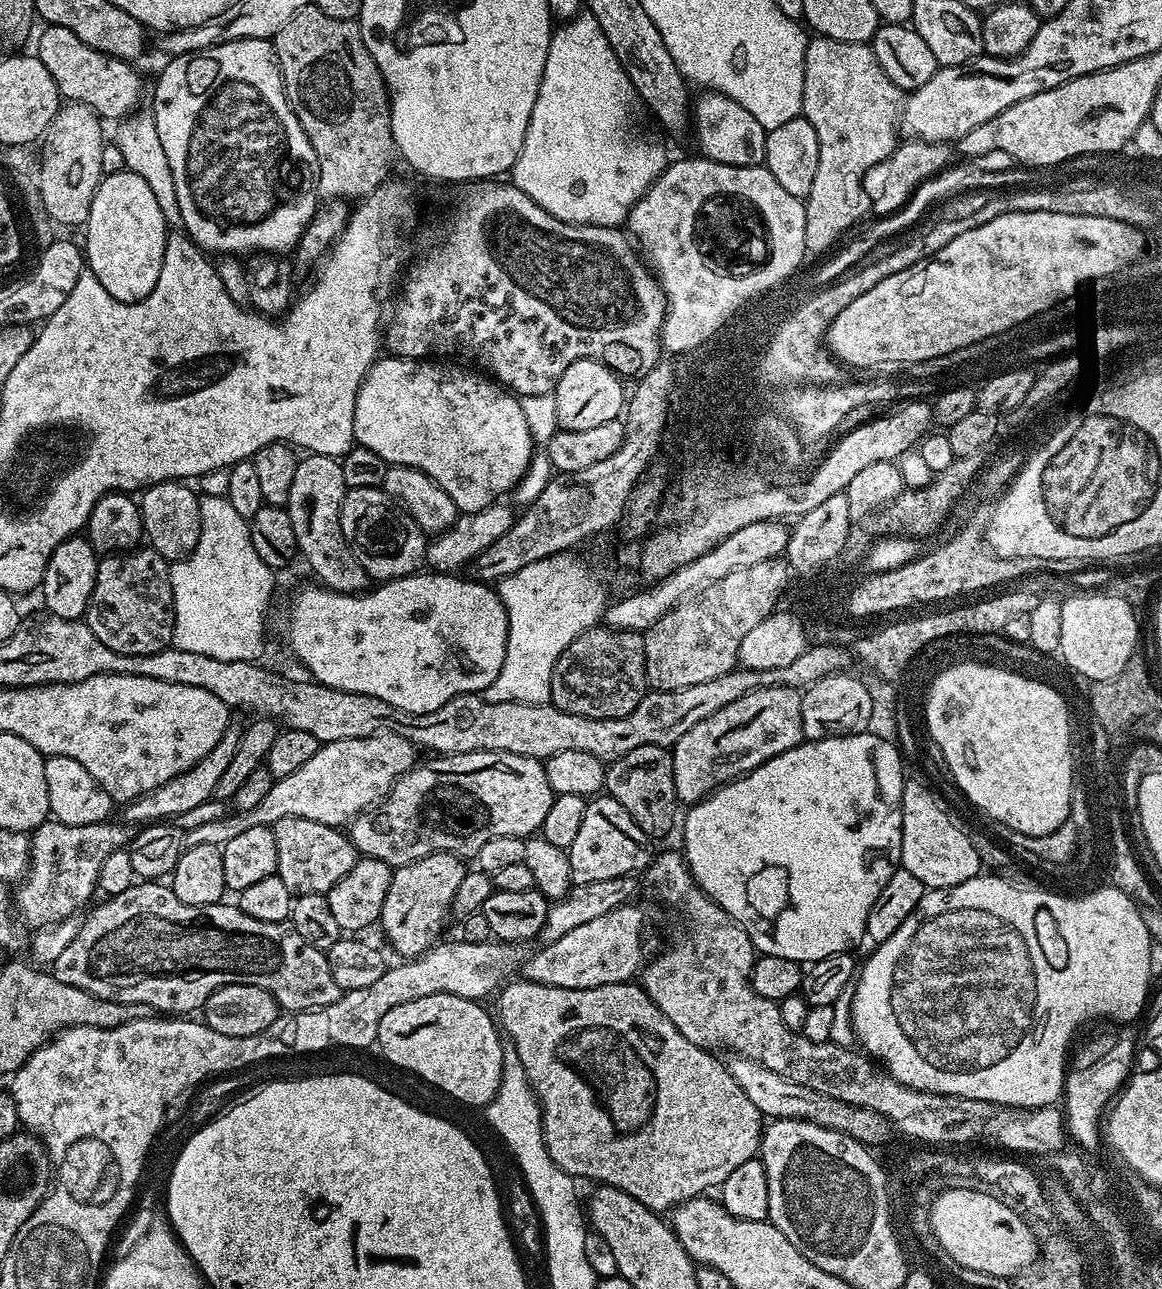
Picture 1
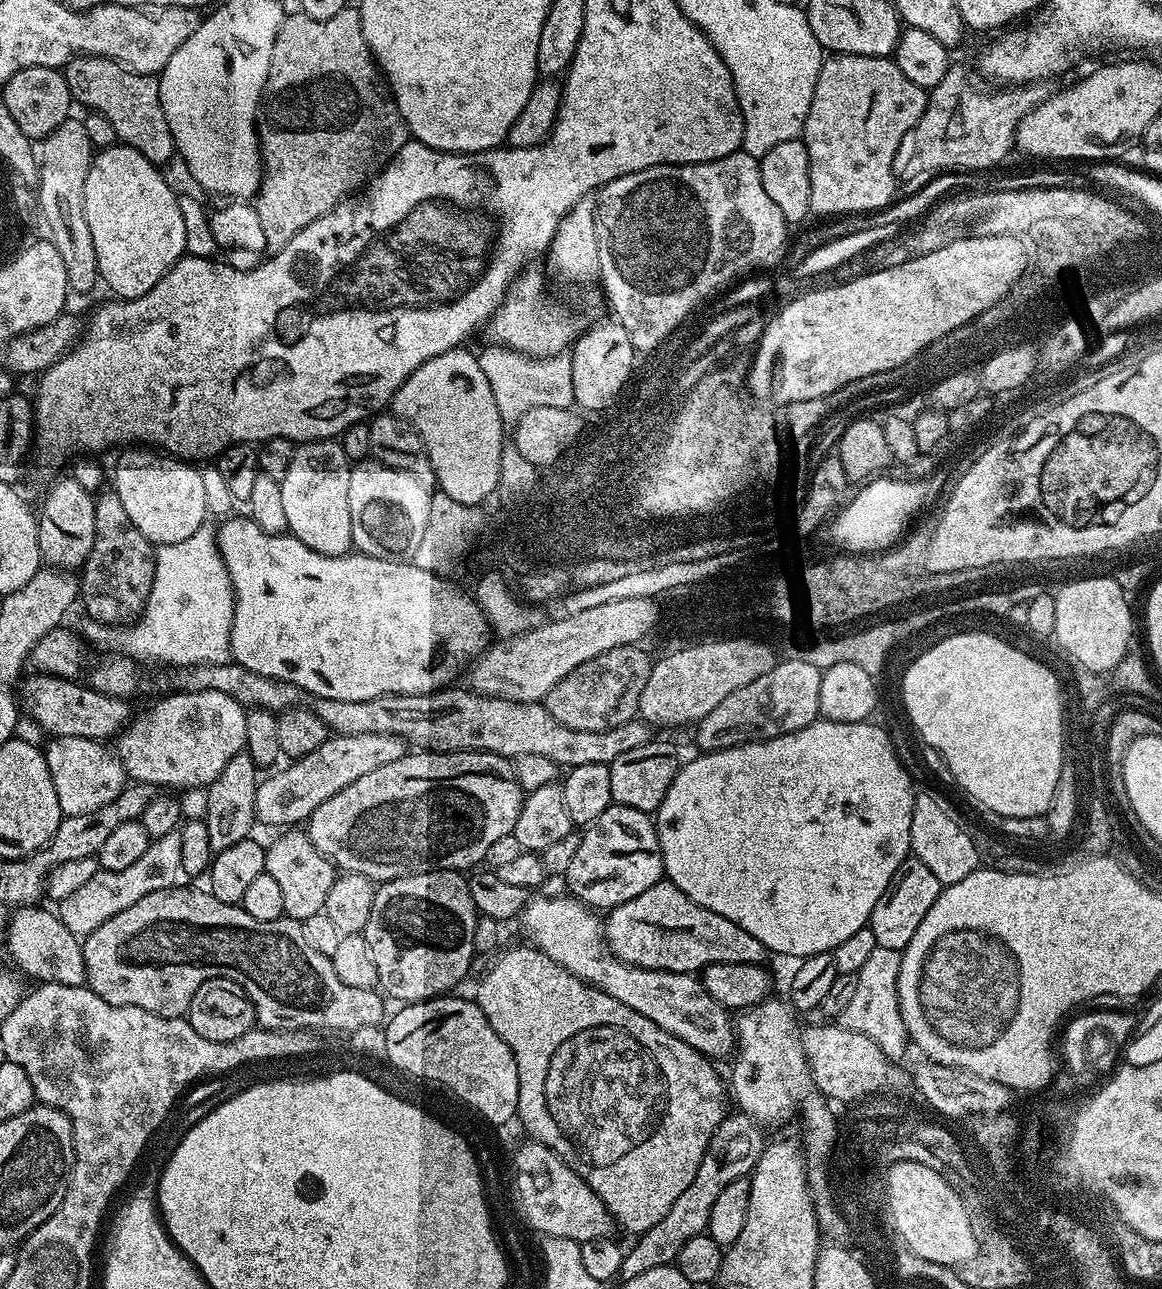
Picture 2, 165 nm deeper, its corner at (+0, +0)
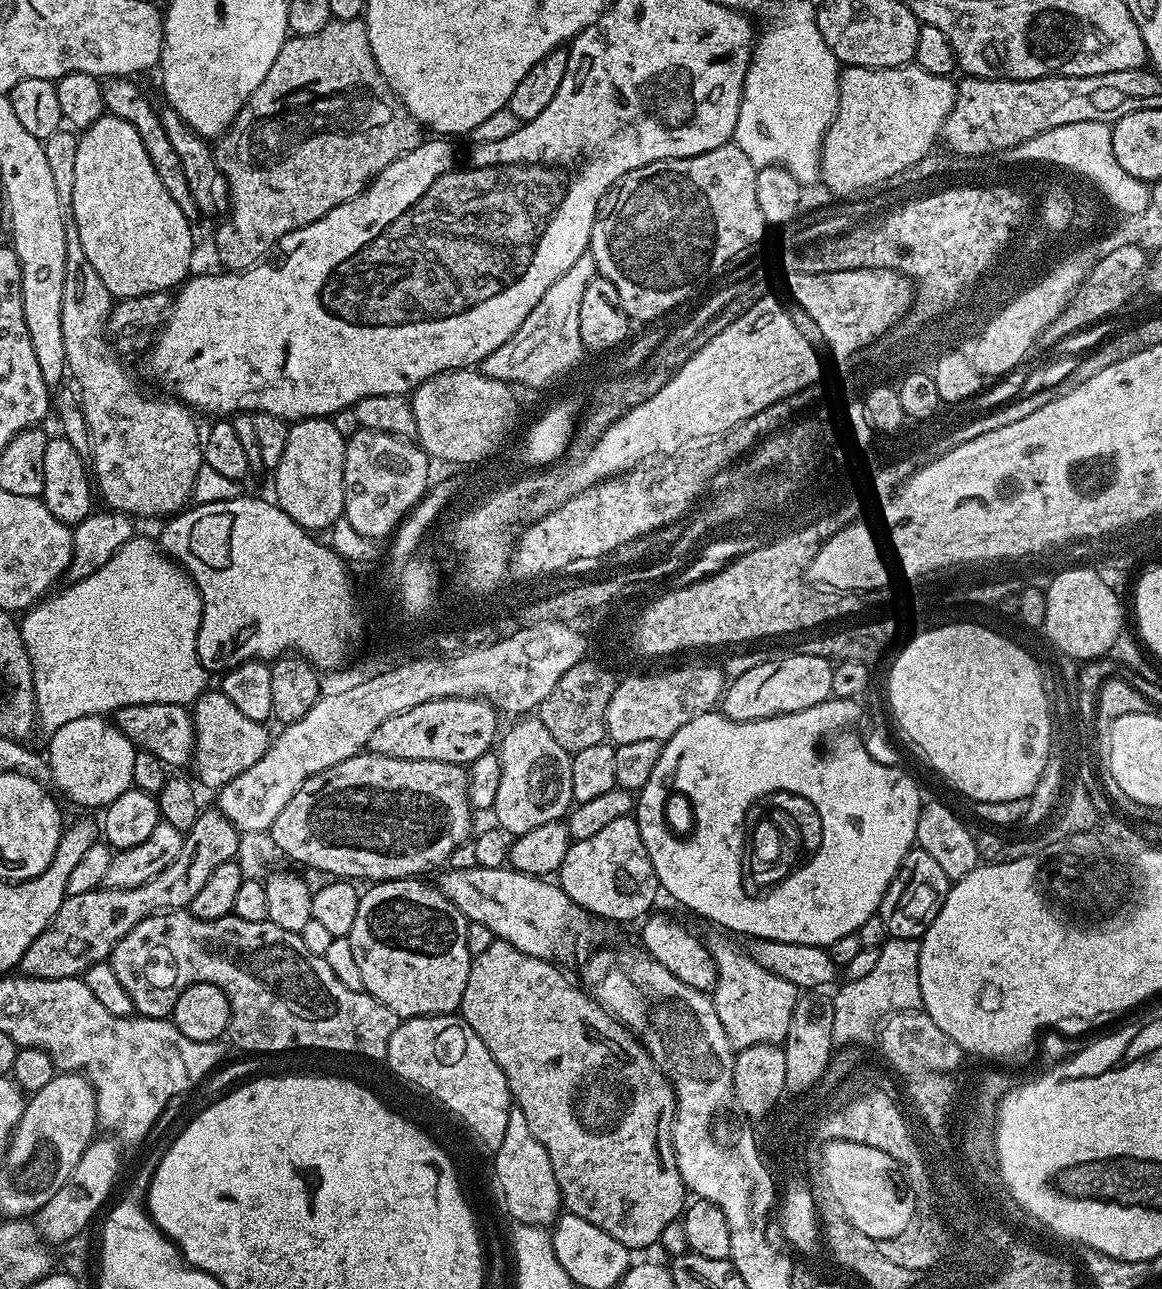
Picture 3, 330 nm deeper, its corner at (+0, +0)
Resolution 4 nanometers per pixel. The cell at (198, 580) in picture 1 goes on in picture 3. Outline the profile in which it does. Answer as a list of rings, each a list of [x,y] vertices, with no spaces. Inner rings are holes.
[[[140,534],[133,535],[132,539],[128,540],[112,555],[110,562],[106,562],[106,566],[94,570],[94,574],[75,581],[71,586],[73,588],[68,588],[65,592],[60,593],[57,591],[55,594],[49,595],[43,602],[37,603],[23,617],[25,620],[21,619],[18,624],[20,636],[24,640],[28,657],[32,663],[38,724],[39,727],[45,728],[45,733],[51,734],[58,731],[62,726],[66,726],[66,722],[74,722],[74,718],[114,714],[122,706],[134,706],[135,704],[182,704],[188,706],[195,702],[198,697],[204,695],[209,687],[210,673],[201,666],[196,653],[204,603],[199,590],[196,589],[195,582],[192,581],[192,577],[177,561],[161,551],[155,539],[147,540]]]

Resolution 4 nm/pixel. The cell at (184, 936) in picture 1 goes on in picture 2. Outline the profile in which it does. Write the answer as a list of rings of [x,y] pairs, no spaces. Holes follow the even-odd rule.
[[[179,886],[154,890],[154,894],[146,894],[142,898],[138,898],[138,902],[134,902],[134,906],[126,906],[126,910],[114,914],[114,918],[102,922],[102,926],[98,926],[98,930],[83,937],[82,945],[87,987],[91,988],[94,994],[98,994],[98,998],[102,998],[114,1006],[138,1006],[150,1014],[180,1018],[187,1013],[190,998],[194,998],[194,990],[198,990],[198,986],[202,986],[202,982],[206,982],[210,978],[230,978],[230,982],[238,982],[238,986],[242,986],[242,990],[246,990],[256,1011],[256,1024],[261,1028],[269,1028],[272,1032],[299,1032],[301,1030],[317,1034],[360,1032],[363,1028],[374,1027],[375,1024],[383,1025],[386,1020],[386,1015],[384,1016],[385,997],[376,988],[358,990],[355,986],[346,986],[346,982],[342,982],[342,978],[338,978],[338,974],[334,974],[332,958],[326,954],[320,954],[306,942],[301,921],[281,918],[274,922],[258,922],[258,918],[250,918],[250,914],[246,914],[246,910],[240,904],[218,902],[218,898],[214,898],[211,891],[208,890],[199,892],[196,888],[179,888]]]

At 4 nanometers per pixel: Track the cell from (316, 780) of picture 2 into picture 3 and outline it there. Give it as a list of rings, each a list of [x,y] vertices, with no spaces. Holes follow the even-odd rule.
[[[477,697],[432,699],[382,722],[370,734],[367,749],[384,757],[468,766],[482,754],[491,751],[495,745],[497,717],[497,709],[487,700]]]

